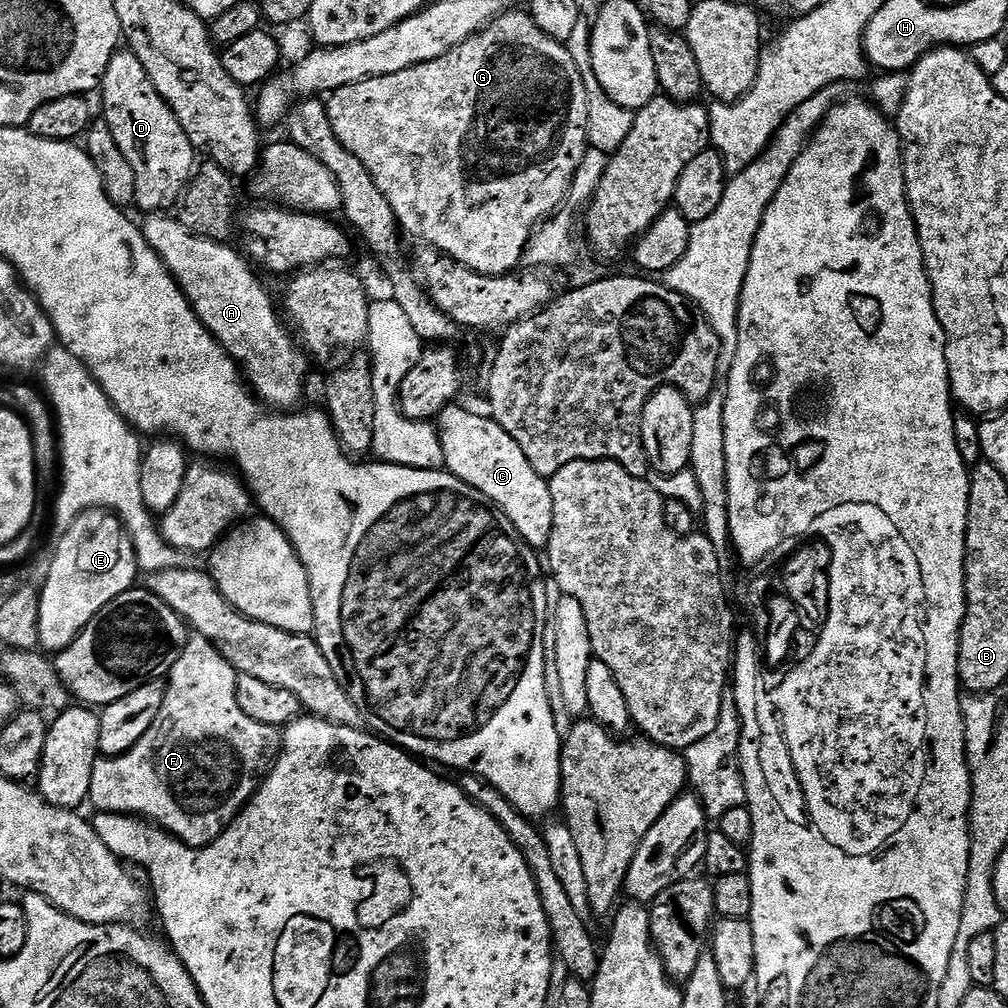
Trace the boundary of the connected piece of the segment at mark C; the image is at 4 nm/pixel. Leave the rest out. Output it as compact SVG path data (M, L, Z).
M456 402L449 404L434 420L442 444L444 468L480 493L489 505L495 506L499 515L529 549L547 549L552 529L552 499L548 480L539 476L534 466L530 466L526 454L522 454L522 446L518 446L518 442L502 430L499 422L487 415L475 416L458 405Z

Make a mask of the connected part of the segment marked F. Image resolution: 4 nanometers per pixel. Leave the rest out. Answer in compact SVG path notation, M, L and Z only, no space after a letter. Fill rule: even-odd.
M193 635L191 639L192 641L188 645L185 643L179 649L176 661L168 669L164 701L156 715L156 723L146 730L146 734L142 734L133 743L132 749L126 754L97 759L95 766L92 768L88 800L90 804L93 804L93 809L100 812L123 813L132 818L143 818L145 821L151 822L155 827L164 829L168 835L176 837L177 840L180 840L181 843L188 845L190 848L204 848L210 842L217 840L231 826L232 819L248 805L248 801L252 799L252 795L259 788L260 781L268 775L268 769L272 767L279 753L282 740L278 735L277 729L266 726L262 722L254 722L254 718L246 718L246 714L242 714L242 706L238 706L238 698L236 697L236 678L238 673L233 668L232 663L225 660L221 652L206 638Z

